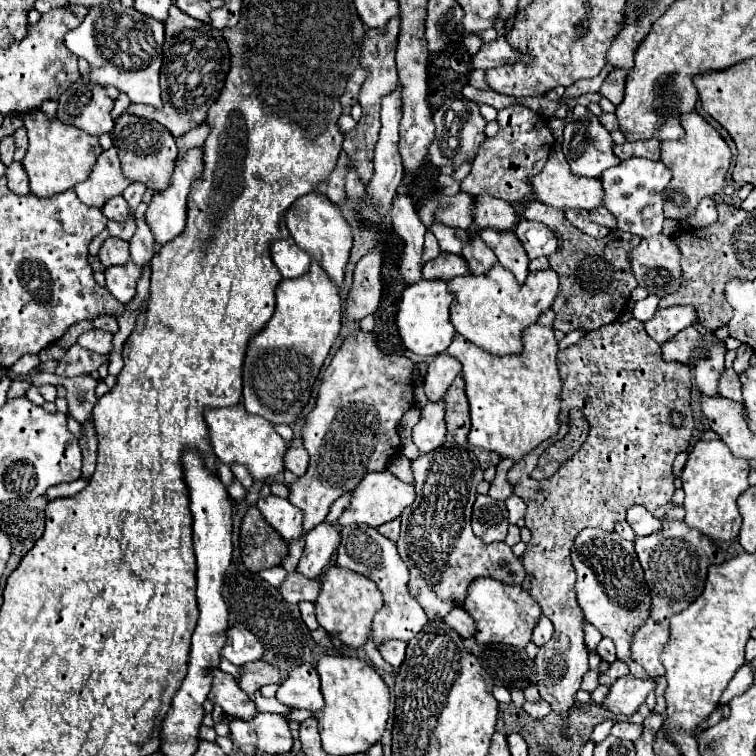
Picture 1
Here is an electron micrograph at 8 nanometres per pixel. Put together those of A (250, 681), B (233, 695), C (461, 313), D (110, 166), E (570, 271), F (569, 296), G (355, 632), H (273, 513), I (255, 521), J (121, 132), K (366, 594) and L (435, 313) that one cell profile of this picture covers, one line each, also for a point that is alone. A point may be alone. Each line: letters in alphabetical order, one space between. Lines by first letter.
A
B
C
D
E F
G K
H
I
J
L

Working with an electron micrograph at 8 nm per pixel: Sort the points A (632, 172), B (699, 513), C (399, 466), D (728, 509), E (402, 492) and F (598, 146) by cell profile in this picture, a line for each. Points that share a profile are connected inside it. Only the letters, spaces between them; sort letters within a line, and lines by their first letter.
A
B D
C
E
F

